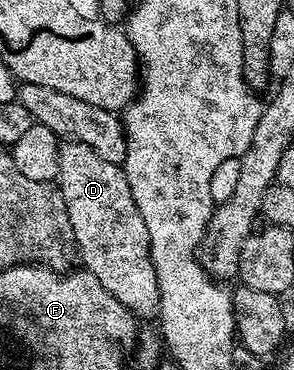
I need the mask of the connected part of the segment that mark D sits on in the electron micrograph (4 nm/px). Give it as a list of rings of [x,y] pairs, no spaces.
[[[71,139],[61,145],[58,153],[56,184],[62,190],[81,267],[91,272],[127,312],[135,317],[157,317],[158,283],[150,261],[148,228],[140,218],[140,210],[136,210],[125,171],[86,144]]]

